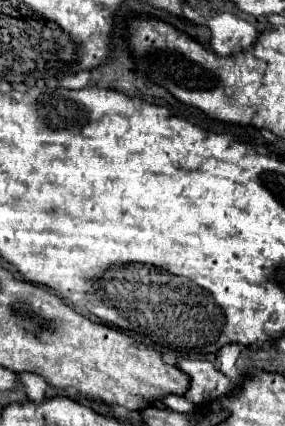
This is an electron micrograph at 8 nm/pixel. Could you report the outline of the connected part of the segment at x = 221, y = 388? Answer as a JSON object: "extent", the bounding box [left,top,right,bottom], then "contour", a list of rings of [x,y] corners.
{"extent":[178,360,238,404],"contour":[[[178,360],[178,370],[182,370],[190,378],[190,386],[186,390],[186,400],[192,404],[202,404],[208,398],[222,398],[230,394],[238,382],[226,378],[216,370],[214,364],[206,360]]]}

